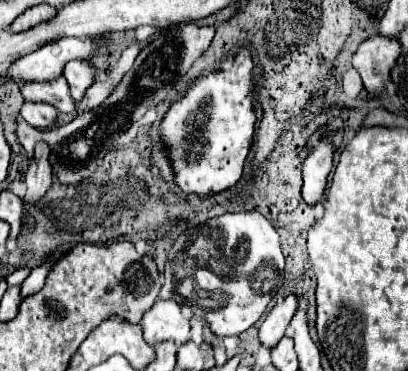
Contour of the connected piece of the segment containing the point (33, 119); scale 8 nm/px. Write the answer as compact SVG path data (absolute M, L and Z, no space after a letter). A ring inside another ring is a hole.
M25 101L19 115L35 129L43 129L51 123L55 123L57 119L57 109L53 109L53 105L45 105L45 103L31 103Z

